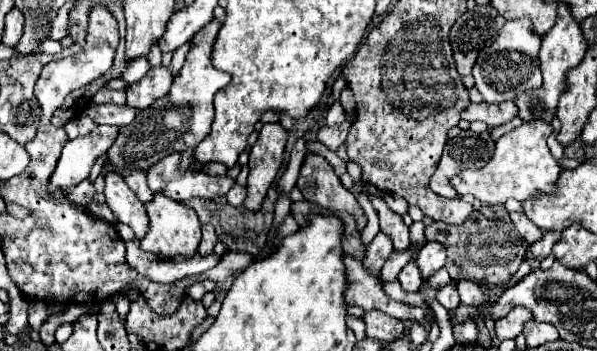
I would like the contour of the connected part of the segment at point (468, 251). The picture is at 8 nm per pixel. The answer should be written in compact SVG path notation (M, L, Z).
M476 210L466 218L466 222L462 222L462 226L450 226L446 222L434 222L432 226L426 226L424 236L426 236L426 240L438 240L446 246L446 250L448 250L446 270L450 272L450 276L454 280L464 278L464 280L472 280L480 286L488 286L488 284L492 284L492 286L510 286L514 282L514 272L526 260L526 254L528 254L528 248L530 248L528 242L522 242L522 236L514 230L512 222L490 220L482 212L476 212Z

